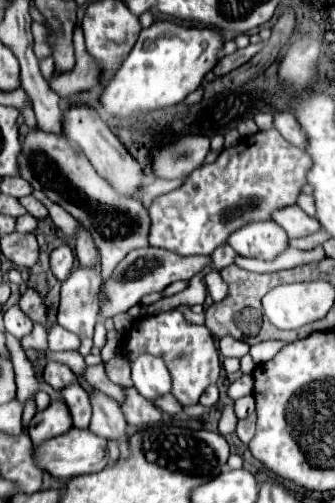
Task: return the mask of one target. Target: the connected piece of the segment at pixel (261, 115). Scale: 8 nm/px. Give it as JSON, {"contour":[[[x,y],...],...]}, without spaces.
{"contour":[[[259,111],[259,113],[256,113],[253,118],[259,130],[264,131],[273,128],[272,113],[267,113],[267,111]]]}

